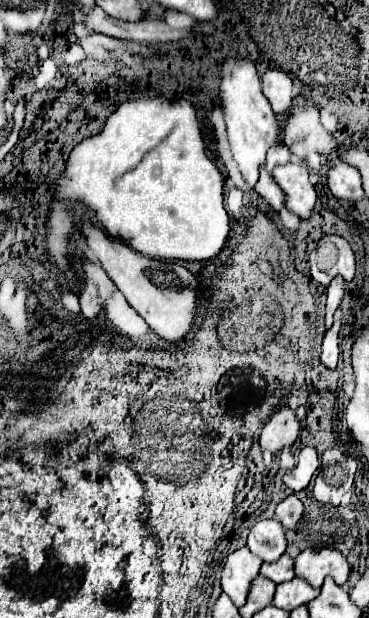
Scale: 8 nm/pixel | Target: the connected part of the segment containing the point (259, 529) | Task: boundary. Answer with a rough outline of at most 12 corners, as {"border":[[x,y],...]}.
{"border":[[260,520],[248,534],[248,548],[264,562],[286,550],[278,520]]}

